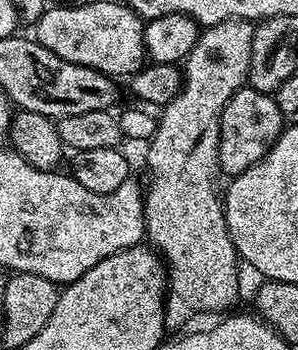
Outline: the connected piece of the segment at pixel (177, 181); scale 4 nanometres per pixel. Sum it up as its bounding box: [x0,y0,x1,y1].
[144,18,256,315]

